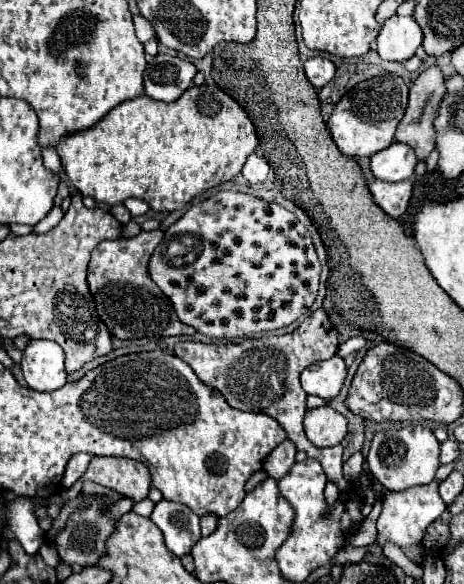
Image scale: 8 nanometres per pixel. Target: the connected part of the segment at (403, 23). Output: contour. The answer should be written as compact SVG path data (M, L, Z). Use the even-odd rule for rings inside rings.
M392 16L378 34L378 54L390 62L410 60L422 46L422 30L412 16Z

